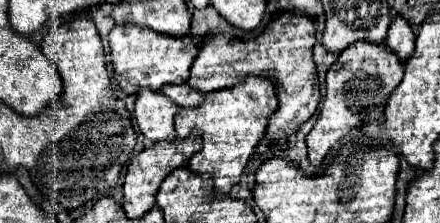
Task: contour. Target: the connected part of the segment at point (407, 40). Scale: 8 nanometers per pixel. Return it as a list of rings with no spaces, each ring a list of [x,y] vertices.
[[[397,16],[391,22],[385,46],[389,50],[393,50],[393,54],[397,54],[401,60],[407,60],[413,54],[413,50],[415,50],[415,34],[411,30],[411,24],[405,18]]]

